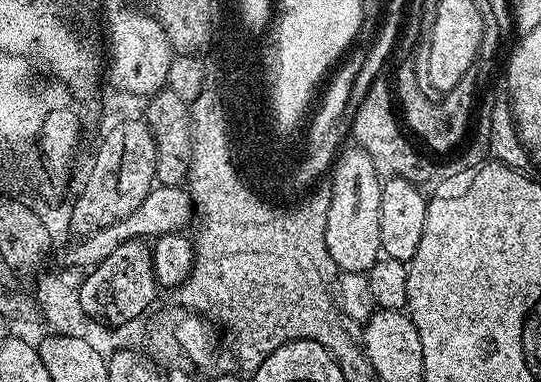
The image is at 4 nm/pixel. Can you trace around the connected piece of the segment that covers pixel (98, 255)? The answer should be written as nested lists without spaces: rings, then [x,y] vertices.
[[[154,186],[147,193],[146,199],[130,216],[125,220],[116,221],[113,225],[103,229],[96,229],[95,232],[83,237],[82,239],[70,242],[70,247],[66,249],[59,260],[60,266],[69,267],[71,265],[82,269],[92,269],[107,257],[111,257],[111,252],[121,243],[128,239],[138,237],[156,237],[158,235],[172,235],[174,233],[184,232],[185,226],[192,224],[195,219],[195,204],[189,198],[188,190],[184,186],[162,187]]]

